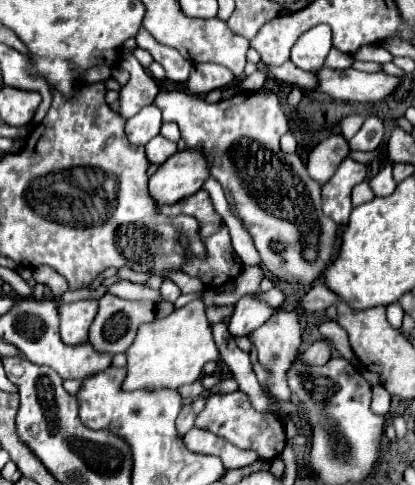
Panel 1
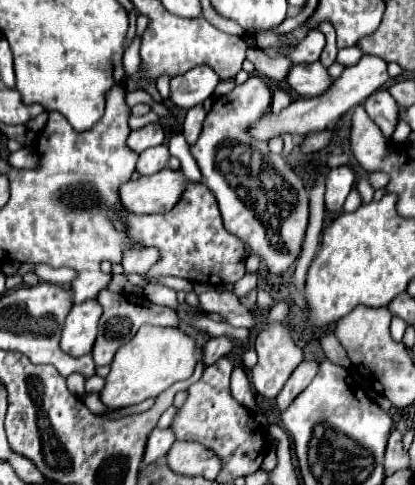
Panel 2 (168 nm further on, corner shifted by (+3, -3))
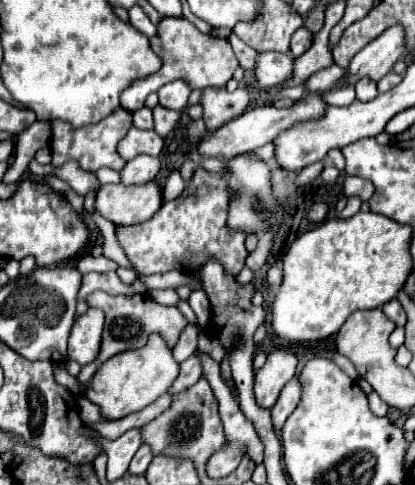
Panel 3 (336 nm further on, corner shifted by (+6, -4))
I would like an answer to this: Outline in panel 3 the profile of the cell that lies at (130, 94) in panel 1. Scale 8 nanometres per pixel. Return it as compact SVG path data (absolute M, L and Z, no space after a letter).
M140 108L140 110L132 112L132 120L134 120L134 126L138 126L142 130L152 130L154 128L152 110L150 108Z

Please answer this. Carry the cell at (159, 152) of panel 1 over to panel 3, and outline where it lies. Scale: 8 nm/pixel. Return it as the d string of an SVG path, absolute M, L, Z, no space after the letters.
M136 156L134 160L126 162L126 166L122 168L120 176L122 176L122 184L126 186L136 186L136 184L146 184L150 180L154 180L154 176L160 170L160 160L154 156Z

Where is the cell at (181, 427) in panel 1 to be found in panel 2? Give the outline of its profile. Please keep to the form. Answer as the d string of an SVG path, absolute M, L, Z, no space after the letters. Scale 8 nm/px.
M167 427L167 429L155 429L149 435L143 461L145 463L155 463L155 461L163 459L167 455L167 451L171 449L173 443L175 443L175 435L173 435L173 429L171 427Z

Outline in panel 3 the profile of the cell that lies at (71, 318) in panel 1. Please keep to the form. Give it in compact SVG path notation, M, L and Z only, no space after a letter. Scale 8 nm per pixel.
M88 308L72 326L68 340L68 358L76 360L80 366L90 364L98 358L100 342L104 330L104 312L98 308Z

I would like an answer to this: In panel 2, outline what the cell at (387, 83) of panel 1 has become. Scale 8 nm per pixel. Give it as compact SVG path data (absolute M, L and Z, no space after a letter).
M321 61L311 65L293 65L287 77L287 83L301 95L301 97L315 97L323 95L335 79L327 73L327 67L323 67Z

